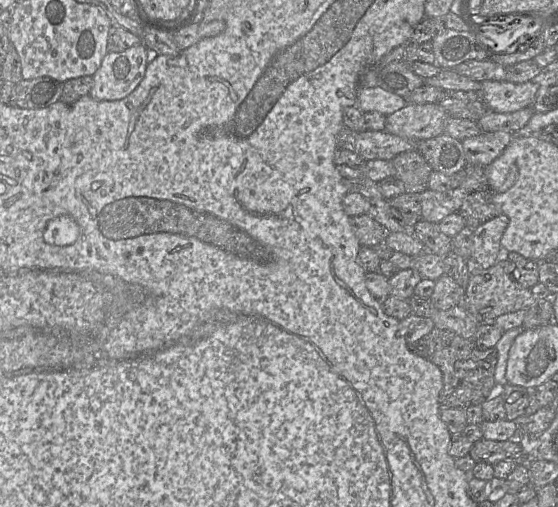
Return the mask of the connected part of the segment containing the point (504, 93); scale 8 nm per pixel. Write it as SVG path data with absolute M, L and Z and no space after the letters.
M509 81L481 82L480 95L488 111L511 113L533 104L538 85L531 81L513 83Z

